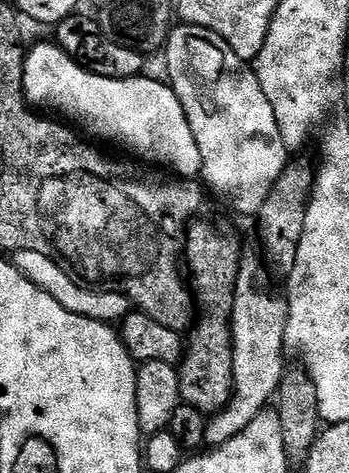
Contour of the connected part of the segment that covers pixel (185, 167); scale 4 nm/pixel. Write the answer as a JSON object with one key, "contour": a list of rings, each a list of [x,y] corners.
{"contour":[[[53,41],[50,42],[42,42],[39,46],[29,47],[26,55],[27,102],[46,112],[59,110],[63,114],[61,115],[63,119],[71,118],[71,120],[66,120],[71,123],[79,122],[88,133],[95,134],[96,137],[103,138],[114,146],[123,146],[124,149],[131,150],[136,157],[143,158],[146,162],[167,166],[170,172],[177,175],[179,179],[194,180],[201,175],[200,148],[196,144],[196,136],[188,124],[188,116],[180,100],[165,81],[164,83],[157,82],[154,78],[146,78],[147,76],[105,78],[86,70],[72,56],[68,56],[68,52],[64,52],[61,46]]]}

